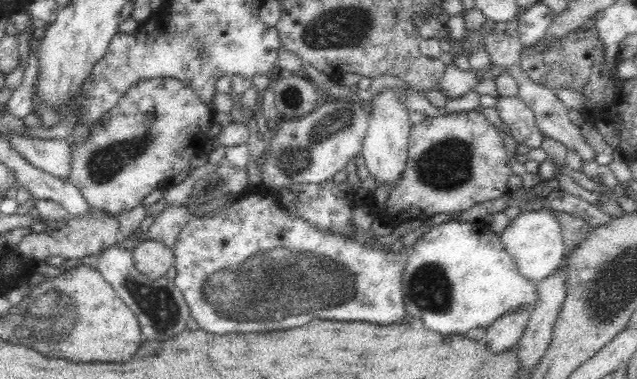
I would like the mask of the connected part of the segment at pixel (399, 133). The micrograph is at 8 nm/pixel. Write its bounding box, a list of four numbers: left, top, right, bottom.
[360,88,412,189]

